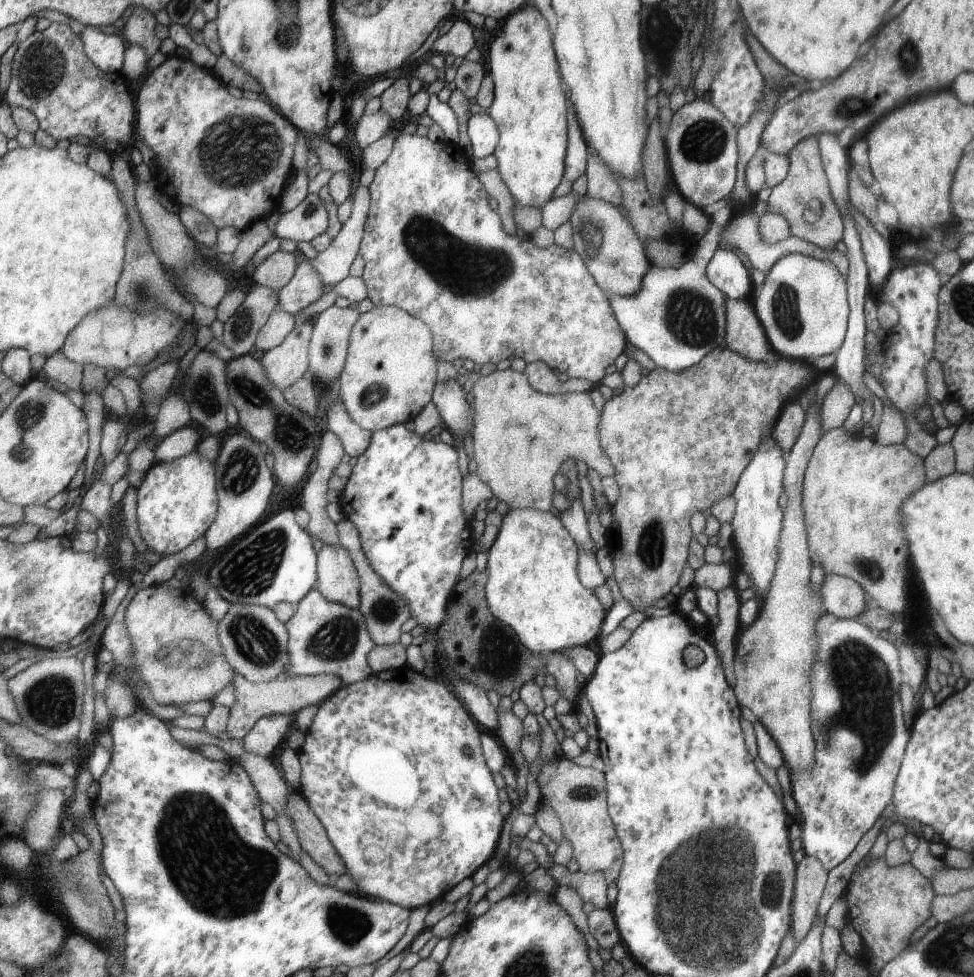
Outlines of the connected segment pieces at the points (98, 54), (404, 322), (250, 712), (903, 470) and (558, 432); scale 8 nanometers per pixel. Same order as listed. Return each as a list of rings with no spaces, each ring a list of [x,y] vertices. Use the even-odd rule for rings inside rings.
[[[85,25],[81,35],[90,58],[102,70],[109,73],[123,72],[129,47],[123,33],[105,34],[98,26]]]
[[[394,305],[362,313],[352,329],[349,351],[338,380],[348,416],[371,432],[404,425],[433,400],[437,386],[433,332],[425,322]]]
[[[234,672],[234,694],[236,702],[230,708],[230,718],[226,725],[226,732],[235,738],[245,737],[257,720],[272,714],[295,714],[299,710],[312,704],[319,704],[340,690],[344,684],[342,678],[336,674],[306,675],[289,678],[288,680],[274,679],[269,682],[253,683],[238,672]]]
[[[839,427],[824,432],[814,449],[805,470],[802,502],[813,566],[820,564],[826,574],[837,574],[861,583],[874,604],[890,613],[904,613],[901,628],[907,629],[908,637],[928,650],[930,662],[935,665],[939,656],[944,657],[941,651],[948,647],[938,638],[930,624],[926,592],[913,566],[914,558],[911,557],[902,526],[901,512],[906,498],[922,489],[927,481],[925,460],[912,454],[903,443],[882,446],[872,438],[851,435],[844,427]]]
[[[512,367],[495,369],[488,376],[481,376],[474,382],[473,405],[473,458],[477,464],[477,476],[492,490],[498,501],[504,501],[509,508],[532,508],[553,511],[554,476],[568,460],[586,462],[601,477],[616,474],[612,459],[601,445],[601,413],[594,406],[591,392],[566,392],[546,394],[533,389],[529,377]]]

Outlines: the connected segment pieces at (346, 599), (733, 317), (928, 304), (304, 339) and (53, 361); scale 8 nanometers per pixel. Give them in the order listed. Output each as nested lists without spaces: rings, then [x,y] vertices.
[[[323,544],[318,552],[318,586],[330,602],[354,610],[360,606],[360,580],[350,553],[341,545]]]
[[[746,299],[726,301],[727,333],[725,346],[754,362],[771,361],[773,351],[756,308]]]
[[[910,264],[908,268],[892,271],[892,276],[887,277],[886,283],[880,293],[898,308],[900,318],[894,328],[936,328],[939,329],[940,318],[940,292],[944,280],[936,267],[930,264]]]
[[[312,320],[296,326],[276,348],[261,354],[270,382],[284,392],[294,382],[308,378],[308,349],[312,334]]]
[[[64,350],[47,359],[45,373],[51,380],[58,380],[72,390],[84,390],[84,364],[73,361]]]

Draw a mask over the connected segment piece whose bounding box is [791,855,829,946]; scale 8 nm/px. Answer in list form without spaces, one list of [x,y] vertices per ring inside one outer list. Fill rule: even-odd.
[[[805,855],[798,863],[797,893],[793,902],[793,929],[796,946],[804,942],[819,909],[819,904],[828,880],[829,871],[819,858]]]

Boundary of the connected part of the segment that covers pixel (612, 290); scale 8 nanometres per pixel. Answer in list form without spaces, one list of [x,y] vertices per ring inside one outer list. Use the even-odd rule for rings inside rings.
[[[581,196],[580,202],[574,206],[570,224],[574,230],[574,251],[588,264],[598,284],[609,296],[632,296],[638,294],[642,286],[643,276],[652,264],[648,260],[646,247],[636,230],[632,228],[621,207],[600,200]]]

